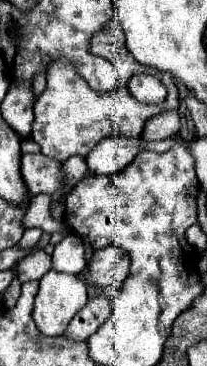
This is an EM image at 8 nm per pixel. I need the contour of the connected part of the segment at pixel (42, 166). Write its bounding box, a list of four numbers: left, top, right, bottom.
[21,153,61,193]

